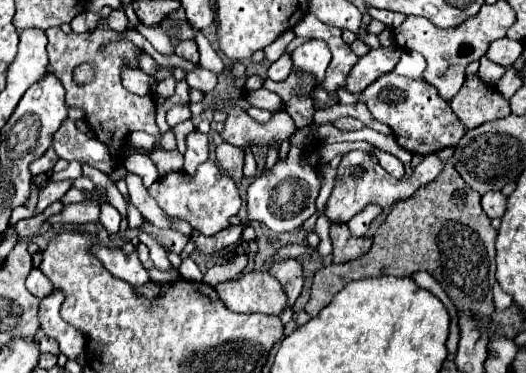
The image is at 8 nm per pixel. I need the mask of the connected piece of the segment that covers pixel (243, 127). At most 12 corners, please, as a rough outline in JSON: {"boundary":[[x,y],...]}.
{"boundary":[[228,109],[220,133],[238,147],[270,149],[294,135],[282,109],[256,123],[242,109]]}

